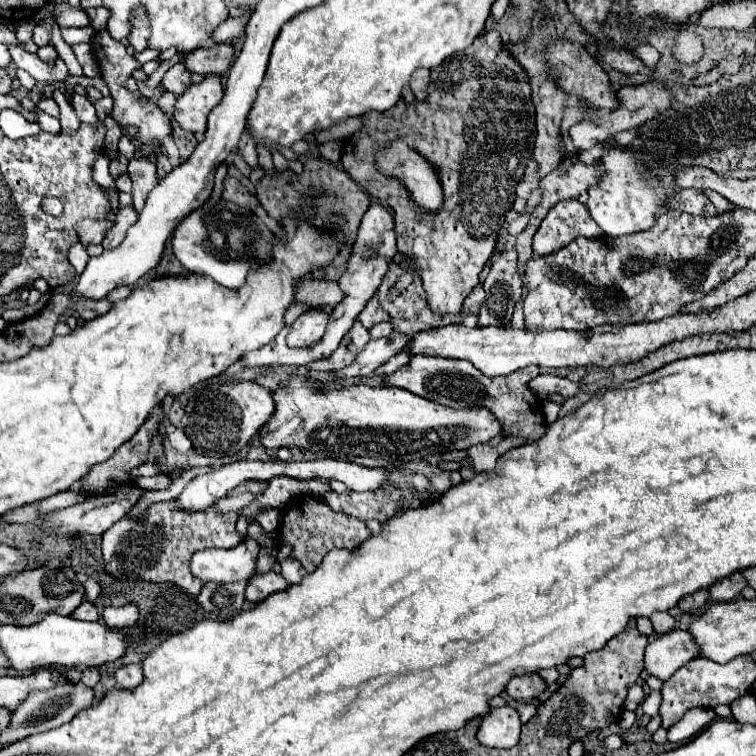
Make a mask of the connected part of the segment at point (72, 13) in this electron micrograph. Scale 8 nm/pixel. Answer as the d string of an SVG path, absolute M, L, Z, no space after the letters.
M67 9L59 19L57 19L59 27L87 27L89 25L89 17L83 9Z

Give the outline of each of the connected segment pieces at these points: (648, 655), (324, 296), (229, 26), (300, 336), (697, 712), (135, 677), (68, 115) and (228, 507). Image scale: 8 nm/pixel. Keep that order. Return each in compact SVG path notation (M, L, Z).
M669 631L645 647L643 667L649 675L667 681L679 667L697 657L689 631Z
M305 275L295 289L295 303L307 307L335 307L341 301L341 289L337 283L317 283L317 279Z
M245 7L245 11L241 13L241 17L229 17L225 23L221 23L217 27L217 31L213 33L213 39L217 43L221 41L233 41L235 37L243 35L243 27L247 23L247 19L253 15L253 7Z
M311 309L307 313L301 313L289 329L287 345L289 347L313 347L313 345L317 345L325 335L327 323L329 323L329 315L321 309Z
M693 709L693 711L687 711L683 715L681 721L677 721L671 729L669 729L669 741L671 743L685 743L689 739L693 739L695 735L699 735L707 725L711 725L713 721L717 719L715 711L709 711L709 709Z
M125 665L115 671L117 687L121 689L135 689L143 681L143 671L141 665Z
M59 89L53 91L53 99L57 101L57 105L59 105L59 109L61 109L59 121L61 121L61 129L63 129L63 133L73 133L73 131L77 131L79 125L81 125L81 121L79 121L79 117L77 117L75 109L71 107L69 99L67 99Z
M245 493L245 495L239 495L239 497L223 497L223 499L219 499L219 501L215 503L215 509L217 509L219 513L239 511L239 509L243 509L245 505L249 505L253 499L255 499L255 495L251 495L251 493Z

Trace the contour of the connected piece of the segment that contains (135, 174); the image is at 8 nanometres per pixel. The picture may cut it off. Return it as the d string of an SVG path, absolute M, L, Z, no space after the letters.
M133 159L129 161L129 175L133 181L133 207L137 213L141 213L145 199L149 195L149 191L157 185L157 173L155 173L155 165L149 159Z

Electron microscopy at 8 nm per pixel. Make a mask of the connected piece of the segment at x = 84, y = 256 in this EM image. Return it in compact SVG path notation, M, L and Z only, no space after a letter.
M77 243L77 245L73 245L73 247L69 249L69 261L71 261L71 265L75 267L75 271L77 271L77 273L81 273L81 271L85 269L87 261L89 261L87 245L83 245L83 243Z

